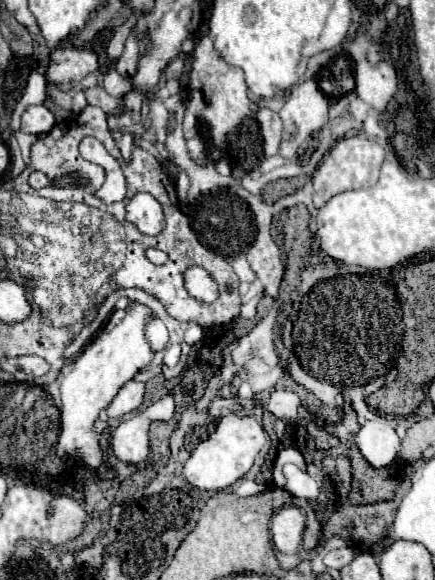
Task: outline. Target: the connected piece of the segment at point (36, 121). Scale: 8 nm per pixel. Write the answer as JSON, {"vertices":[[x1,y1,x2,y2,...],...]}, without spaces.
{"vertices":[[28,106,22,114,22,132,24,134,48,134,54,126,54,114,46,106]]}

